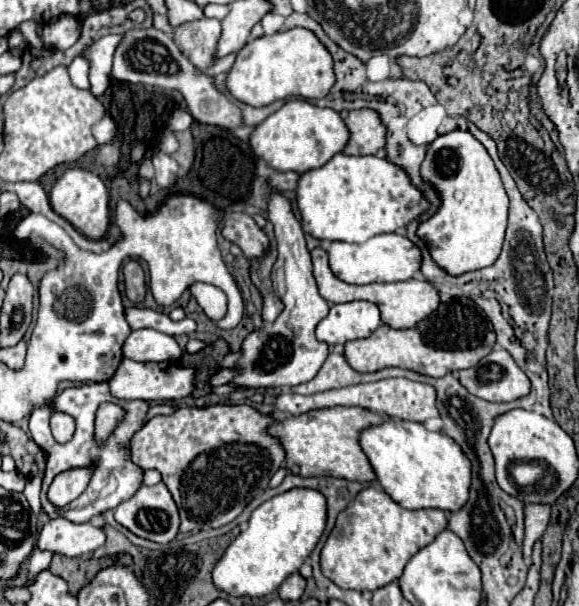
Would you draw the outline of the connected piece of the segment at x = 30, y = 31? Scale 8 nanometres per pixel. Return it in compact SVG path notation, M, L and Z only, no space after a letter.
M27 20L27 22L23 22L19 28L21 28L25 40L27 40L31 46L35 46L35 48L43 48L43 44L41 44L41 40L39 40L39 34L37 34L37 26L39 26L39 22L35 22L35 20Z

